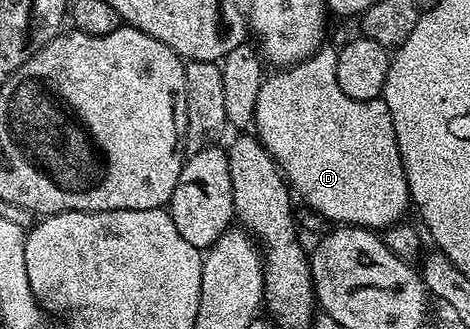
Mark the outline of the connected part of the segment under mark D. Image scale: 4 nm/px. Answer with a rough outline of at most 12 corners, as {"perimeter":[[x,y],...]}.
{"perimeter":[[338,51],[264,79],[254,135],[335,226],[386,230],[411,191],[382,100]]}

